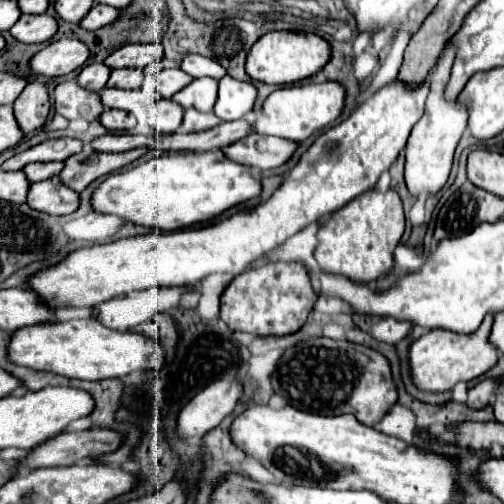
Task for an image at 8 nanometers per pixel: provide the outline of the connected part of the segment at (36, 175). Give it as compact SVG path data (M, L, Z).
M30 163L22 171L34 183L34 181L44 181L44 179L50 179L50 177L58 175L62 171L62 167L64 167L62 163Z

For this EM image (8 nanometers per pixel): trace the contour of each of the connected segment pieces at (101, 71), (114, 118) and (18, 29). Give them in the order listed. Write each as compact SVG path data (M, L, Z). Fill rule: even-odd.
M90 63L90 65L86 65L86 67L78 73L78 83L80 83L84 89L100 91L100 89L106 85L108 75L110 75L110 69L108 69L104 63Z
M104 109L102 117L98 119L108 131L132 131L136 127L136 117L126 111L118 109Z
M42 13L42 15L20 15L20 19L12 25L10 33L14 39L22 43L44 43L52 39L56 29L58 29L56 19Z

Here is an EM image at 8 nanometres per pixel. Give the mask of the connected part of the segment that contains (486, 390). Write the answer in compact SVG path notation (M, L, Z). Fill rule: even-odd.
M484 379L482 383L478 383L476 387L468 389L468 399L466 399L466 405L470 409L482 409L488 405L488 399L490 395L498 389L496 385L496 379Z

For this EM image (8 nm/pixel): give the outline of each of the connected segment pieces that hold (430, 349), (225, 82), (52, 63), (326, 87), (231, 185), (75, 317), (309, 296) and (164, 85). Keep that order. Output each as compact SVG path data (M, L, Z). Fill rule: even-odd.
M488 315L478 331L470 335L460 335L444 329L432 329L416 339L408 351L408 365L414 385L424 393L444 393L450 391L458 381L472 381L484 375L490 367L496 365L496 349L488 343L492 327L492 317Z
M222 77L218 87L218 99L214 105L214 115L222 121L242 119L254 107L256 101L256 87L252 83L236 81L232 77Z
M60 39L30 57L30 69L36 75L44 77L60 77L76 71L84 65L90 51L78 39Z
M324 81L320 85L300 85L300 87L294 85L286 89L276 89L266 97L262 113L254 121L252 131L258 135L276 135L300 143L320 127L334 121L340 115L342 107L344 107L344 87L332 81Z
M206 151L206 153L164 153L160 157L154 157L146 163L140 163L136 167L124 169L120 173L108 175L92 193L90 205L98 213L126 217L128 223L142 225L142 227L156 227L162 231L178 231L184 227L190 227L194 223L208 221L222 211L230 209L232 205L238 205L246 199L252 199L260 195L260 181L246 173L246 169L238 163L228 161L222 151Z
M91 308L61 309L54 313L55 323L38 323L16 329L8 343L8 359L14 365L30 367L36 371L50 371L62 377L100 381L110 377L126 377L138 369L160 369L164 351L158 343L138 335L120 333L100 325L91 316ZM152 355L152 359L148 359Z
M268 263L236 275L220 297L220 319L232 329L260 337L282 337L296 333L316 301L310 277L302 263Z
M174 67L174 69L162 69L156 79L158 79L158 93L164 99L170 99L174 93L178 93L180 89L184 89L186 83L192 81L192 77L186 75L178 67Z

